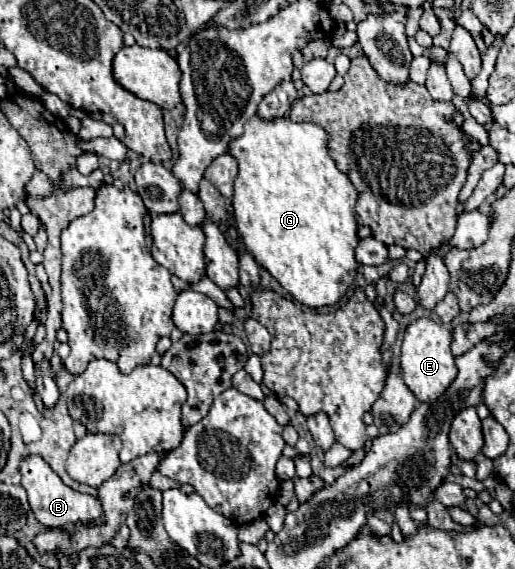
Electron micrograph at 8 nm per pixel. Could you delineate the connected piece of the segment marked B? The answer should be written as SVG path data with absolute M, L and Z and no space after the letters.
M39 456L23 458L21 462L21 486L29 494L29 506L35 514L35 518L45 524L47 528L63 528L67 532L75 532L79 526L99 526L103 524L103 508L99 506L99 500L71 490L61 482L61 478L49 468L49 464Z

